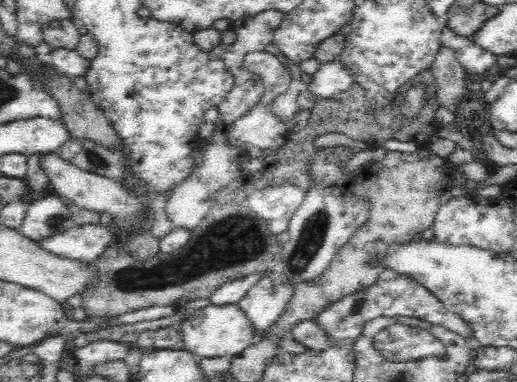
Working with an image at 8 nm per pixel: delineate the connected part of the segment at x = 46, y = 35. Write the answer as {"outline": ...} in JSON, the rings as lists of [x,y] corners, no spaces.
{"outline":[[[73,17],[47,21],[41,25],[41,41],[47,43],[51,51],[60,48],[76,50],[82,36],[79,34],[79,28],[79,22]]]}

